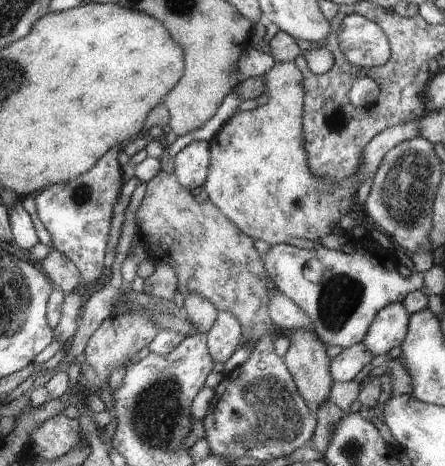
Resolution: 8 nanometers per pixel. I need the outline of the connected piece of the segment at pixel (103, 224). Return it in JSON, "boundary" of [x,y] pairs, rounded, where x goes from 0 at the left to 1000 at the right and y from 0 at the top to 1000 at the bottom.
{"boundary":[[[247,320],[207,363],[162,388],[126,393],[81,412],[79,436],[90,476],[115,506],[115,532],[144,543],[182,584],[184,607],[216,605],[234,584],[234,545],[256,433],[274,399],[265,320]]]}

